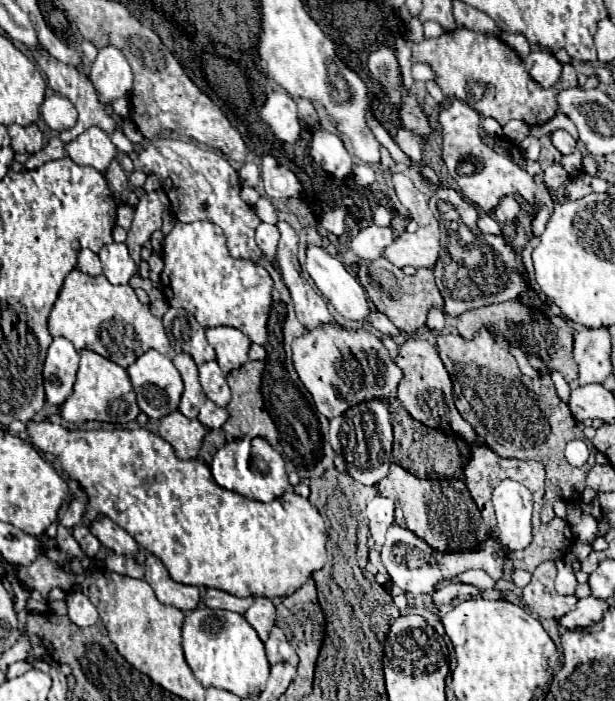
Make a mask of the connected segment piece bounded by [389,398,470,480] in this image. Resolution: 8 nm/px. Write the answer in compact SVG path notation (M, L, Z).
M391 398L389 404L391 404L391 423L394 435L393 462L407 468L413 476L421 480L433 480L433 478L462 480L464 478L463 468L470 454L465 442L453 434L417 424L417 420L413 420L409 412L405 412L405 408L399 404L397 398Z

